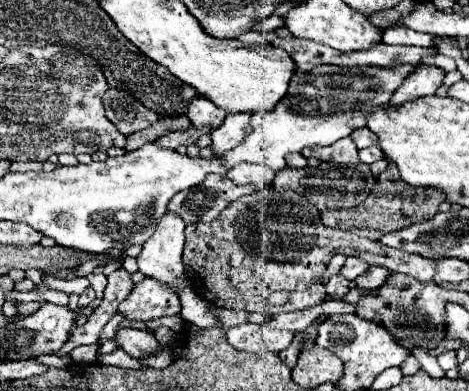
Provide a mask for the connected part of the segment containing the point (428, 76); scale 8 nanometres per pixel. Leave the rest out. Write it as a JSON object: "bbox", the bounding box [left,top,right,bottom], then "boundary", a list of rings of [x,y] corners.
{"bbox":[392,64,444,104],"boundary":[[[420,64],[404,82],[402,86],[394,92],[392,104],[402,104],[406,100],[414,100],[420,96],[428,96],[428,94],[436,94],[436,90],[440,88],[442,80],[444,80],[444,70],[438,66],[430,66],[430,64]]]}

